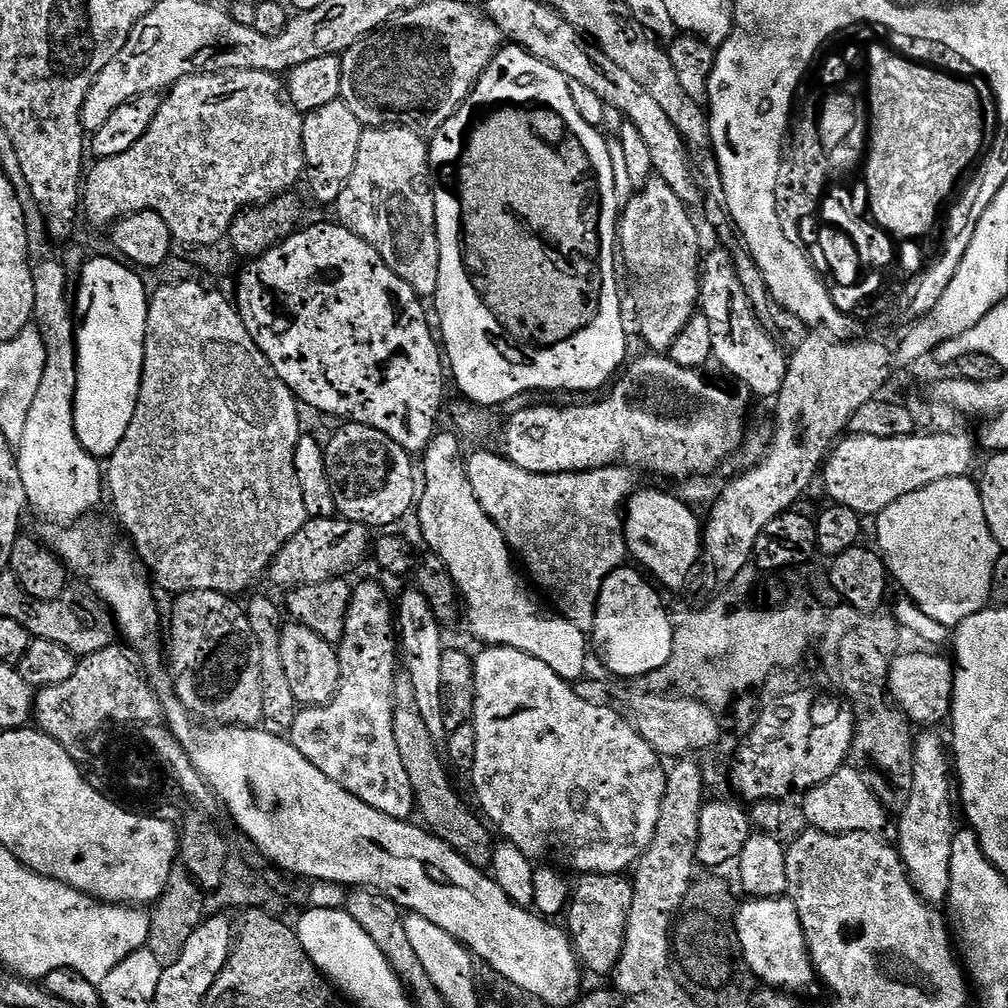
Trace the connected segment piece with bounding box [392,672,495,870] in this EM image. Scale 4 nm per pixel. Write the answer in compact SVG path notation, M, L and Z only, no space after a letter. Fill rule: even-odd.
M407 672L397 673L392 709L395 742L414 790L417 813L422 816L423 825L433 836L446 842L456 853L466 858L472 866L481 870L489 869L495 848L493 833L485 821L474 810L473 813L456 792L448 774L449 767L445 759L438 754L432 735L422 719L414 684Z

